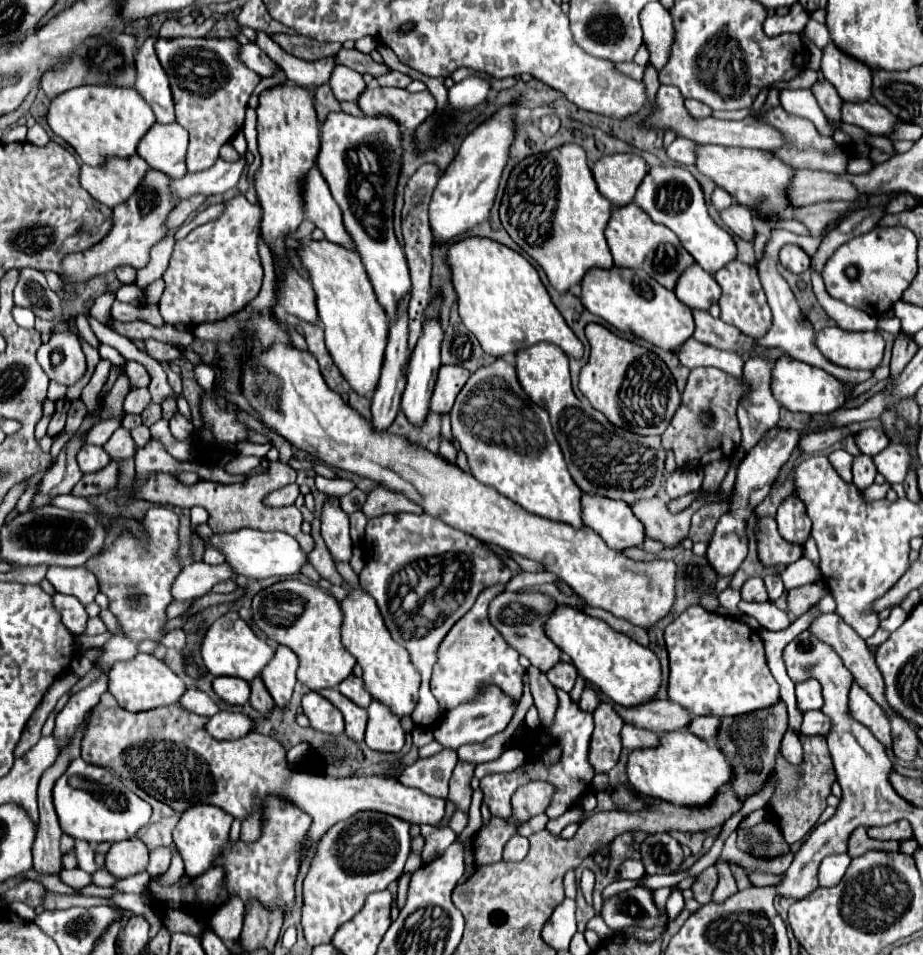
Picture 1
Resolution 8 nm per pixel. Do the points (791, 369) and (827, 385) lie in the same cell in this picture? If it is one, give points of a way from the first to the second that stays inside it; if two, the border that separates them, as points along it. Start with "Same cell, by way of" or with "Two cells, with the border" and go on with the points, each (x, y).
Same cell, by way of (823, 380), (827, 383)

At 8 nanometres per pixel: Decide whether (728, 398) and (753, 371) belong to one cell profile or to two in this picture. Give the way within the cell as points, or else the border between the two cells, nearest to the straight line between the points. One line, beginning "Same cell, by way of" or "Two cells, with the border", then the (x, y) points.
Two cells, with the border (741, 447), (742, 429), (738, 420), (737, 409), (739, 406), (739, 401), (742, 400), (743, 395), (748, 392), (748, 385), (744, 382), (743, 376)

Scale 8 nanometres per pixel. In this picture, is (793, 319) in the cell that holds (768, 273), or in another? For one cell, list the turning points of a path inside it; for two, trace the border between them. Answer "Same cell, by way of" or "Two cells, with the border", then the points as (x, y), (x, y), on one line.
Same cell, by way of (781, 316), (791, 321)

